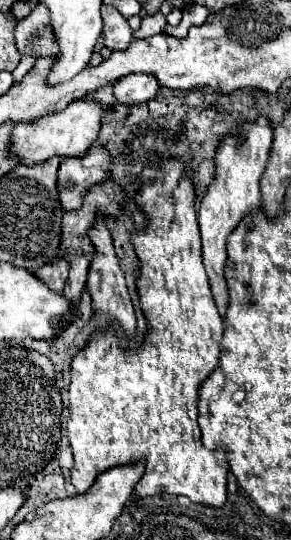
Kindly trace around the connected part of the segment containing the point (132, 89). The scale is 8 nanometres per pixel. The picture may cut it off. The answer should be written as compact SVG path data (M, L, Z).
M131 74L127 78L121 78L113 86L115 98L125 106L149 102L157 96L157 90L159 90L157 78L151 74Z

